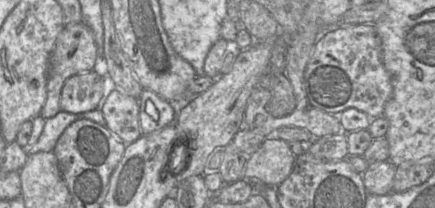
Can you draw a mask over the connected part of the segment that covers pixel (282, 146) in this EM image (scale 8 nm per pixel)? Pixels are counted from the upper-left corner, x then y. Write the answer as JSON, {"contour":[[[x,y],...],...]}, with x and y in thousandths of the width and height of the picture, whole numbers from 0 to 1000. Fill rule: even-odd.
{"contour":[[[611,663],[575,750],[561,817],[561,861],[605,894],[637,899],[671,827],[680,750],[662,683],[639,663]]]}

